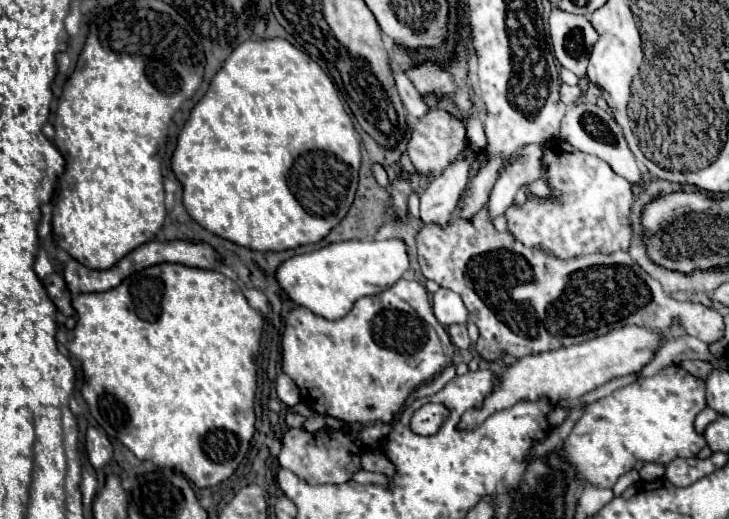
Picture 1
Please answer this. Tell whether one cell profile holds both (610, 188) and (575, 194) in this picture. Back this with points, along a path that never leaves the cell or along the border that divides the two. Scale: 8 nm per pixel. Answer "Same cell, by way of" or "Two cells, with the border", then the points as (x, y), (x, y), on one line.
Same cell, by way of (608, 190)

